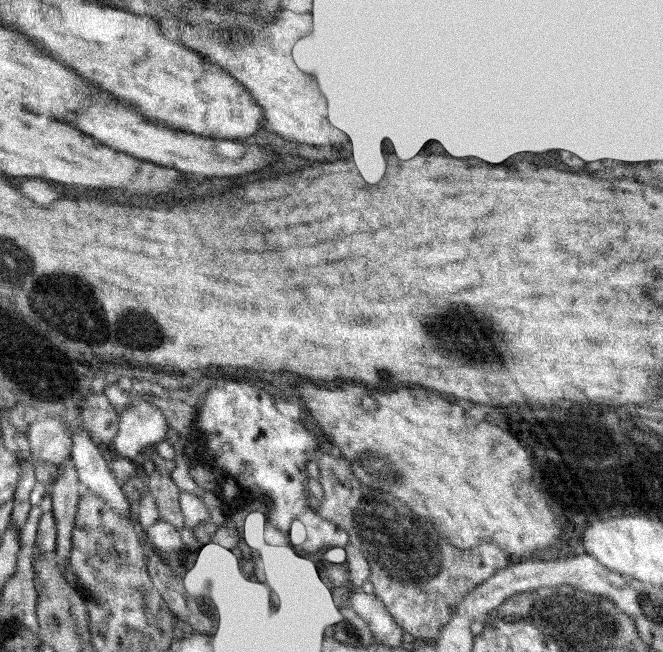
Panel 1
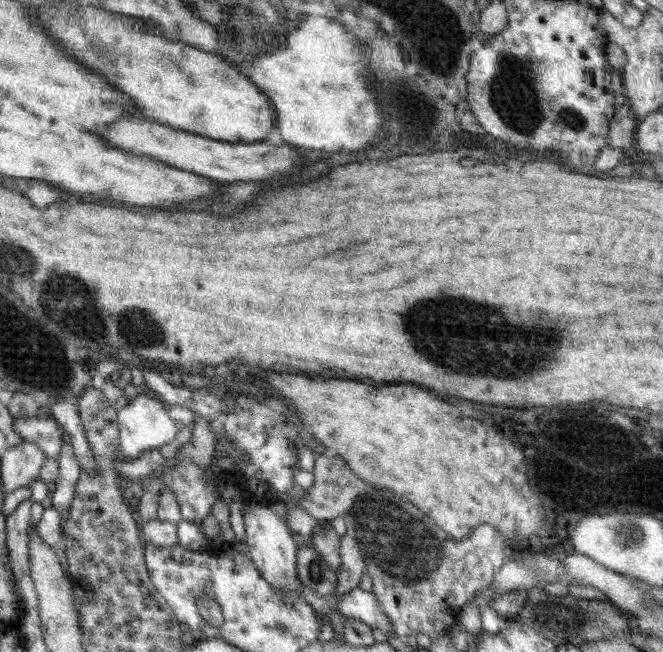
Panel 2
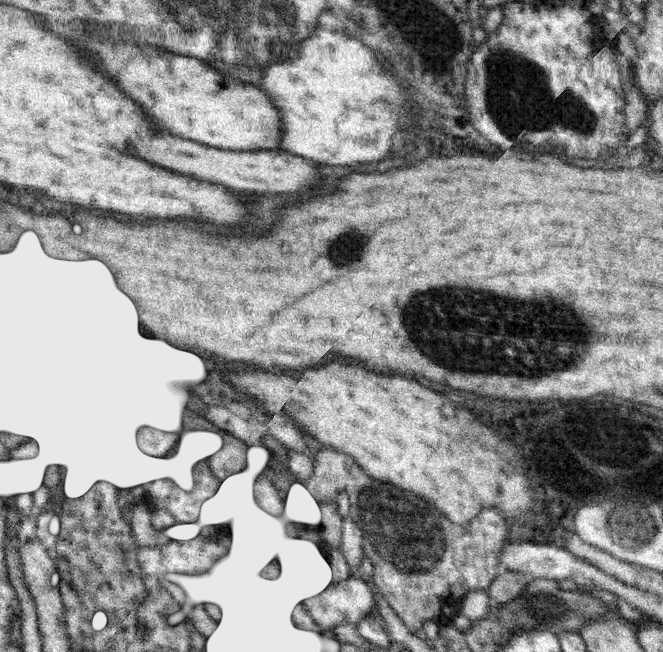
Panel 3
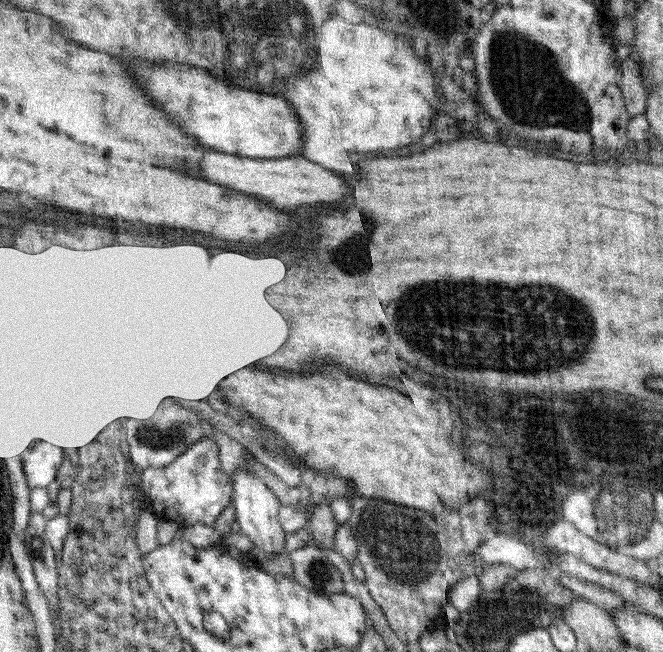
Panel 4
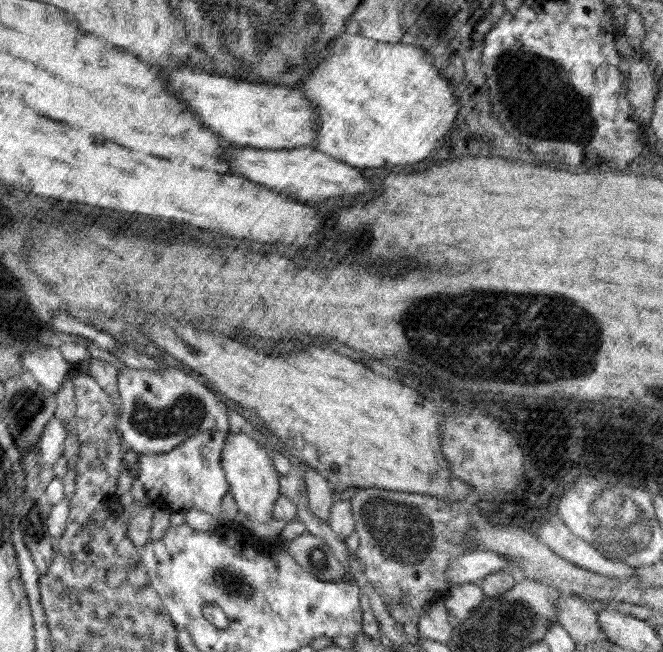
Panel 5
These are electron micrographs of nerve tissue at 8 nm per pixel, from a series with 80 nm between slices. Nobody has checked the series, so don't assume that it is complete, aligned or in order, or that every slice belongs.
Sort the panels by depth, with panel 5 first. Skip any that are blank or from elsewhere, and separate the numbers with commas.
5, 4, 3, 2, 1

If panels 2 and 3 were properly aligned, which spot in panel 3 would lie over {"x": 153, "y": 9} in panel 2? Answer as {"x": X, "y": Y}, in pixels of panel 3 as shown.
{"x": 148, "y": 15}

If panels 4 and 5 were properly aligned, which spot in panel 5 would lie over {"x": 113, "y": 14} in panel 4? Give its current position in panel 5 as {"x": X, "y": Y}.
{"x": 111, "y": 3}

